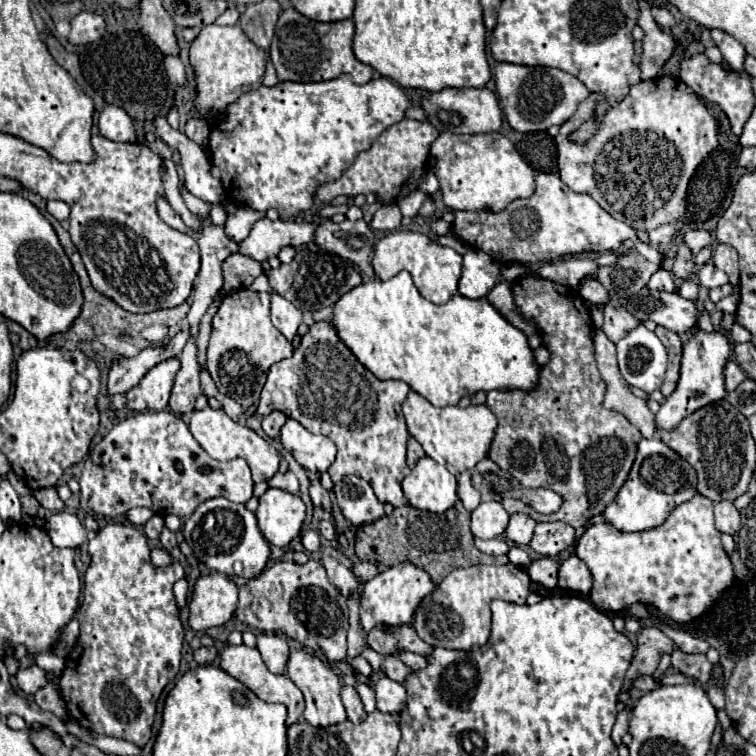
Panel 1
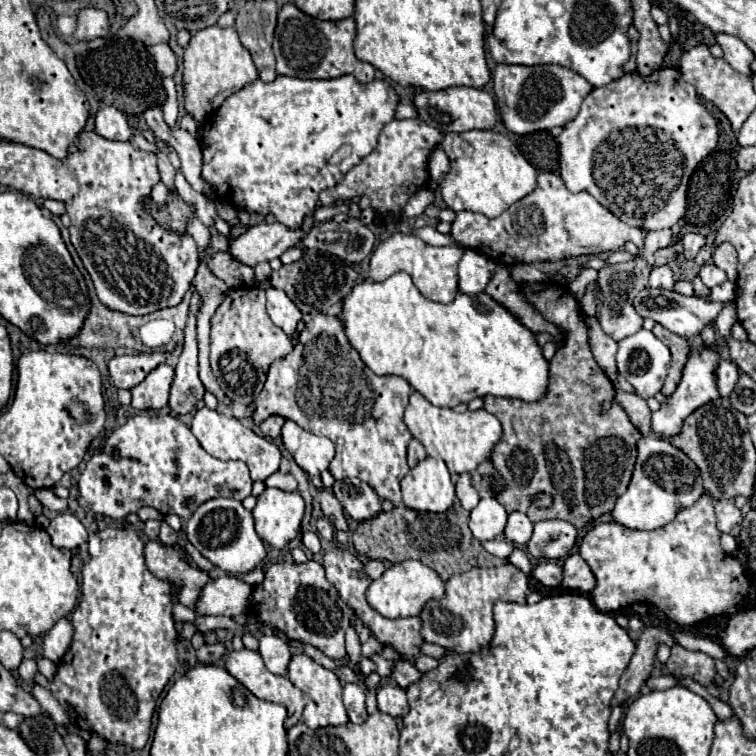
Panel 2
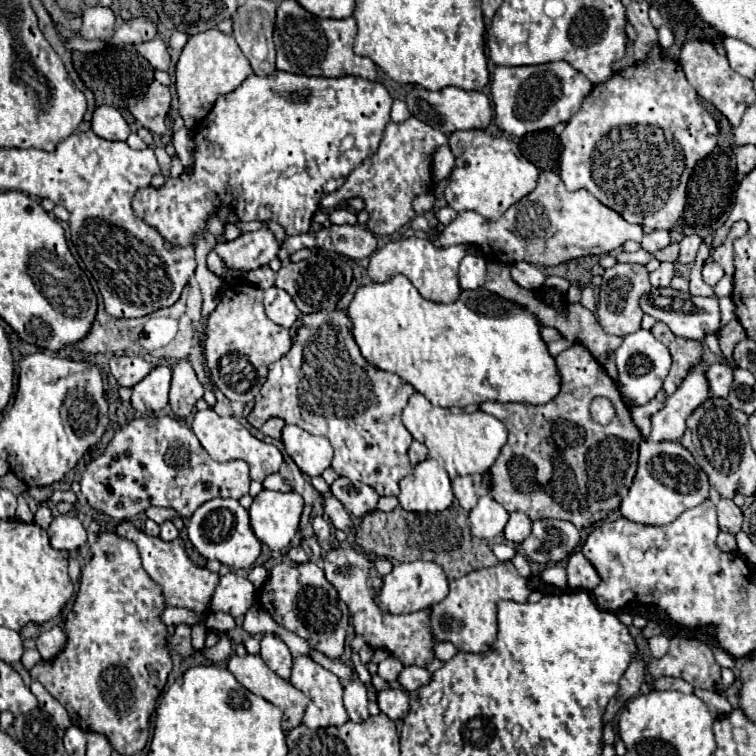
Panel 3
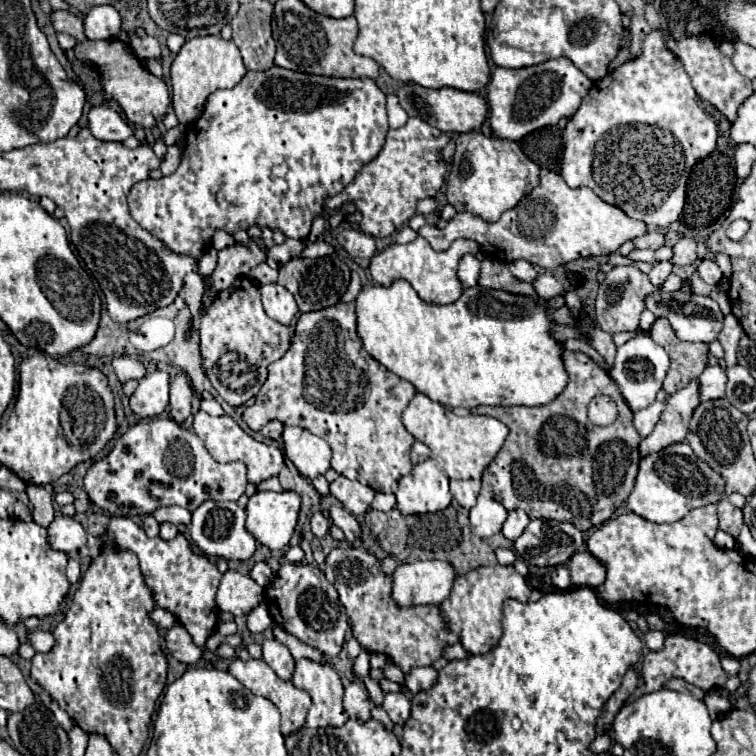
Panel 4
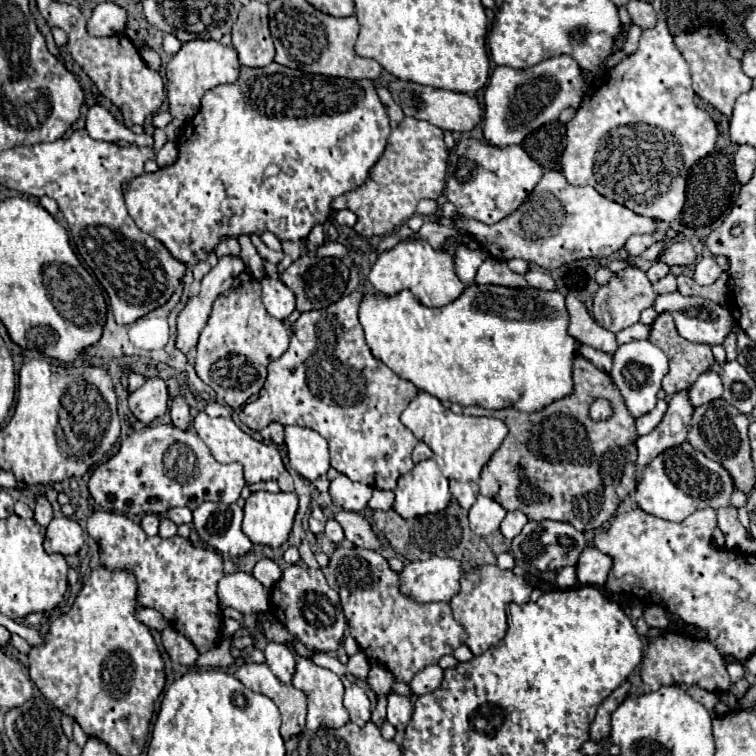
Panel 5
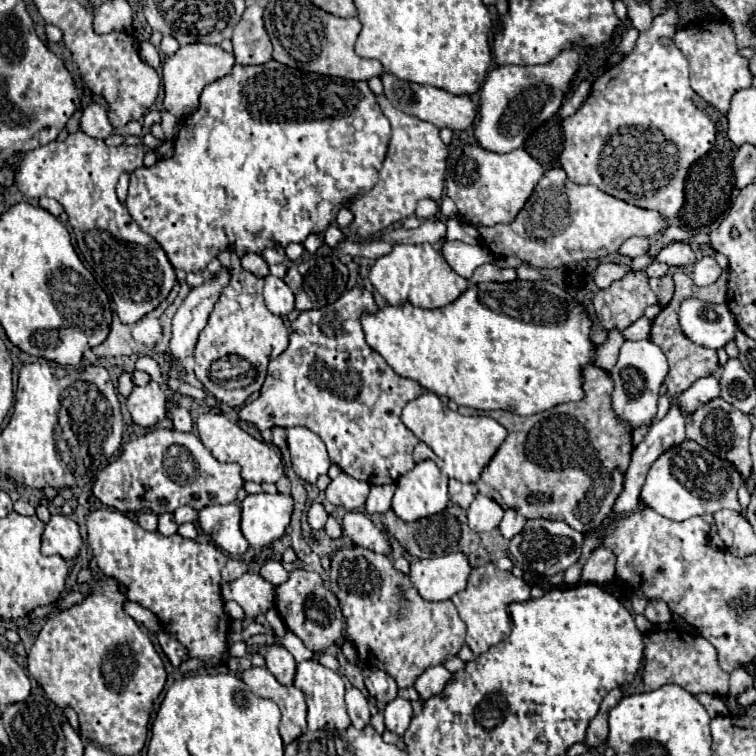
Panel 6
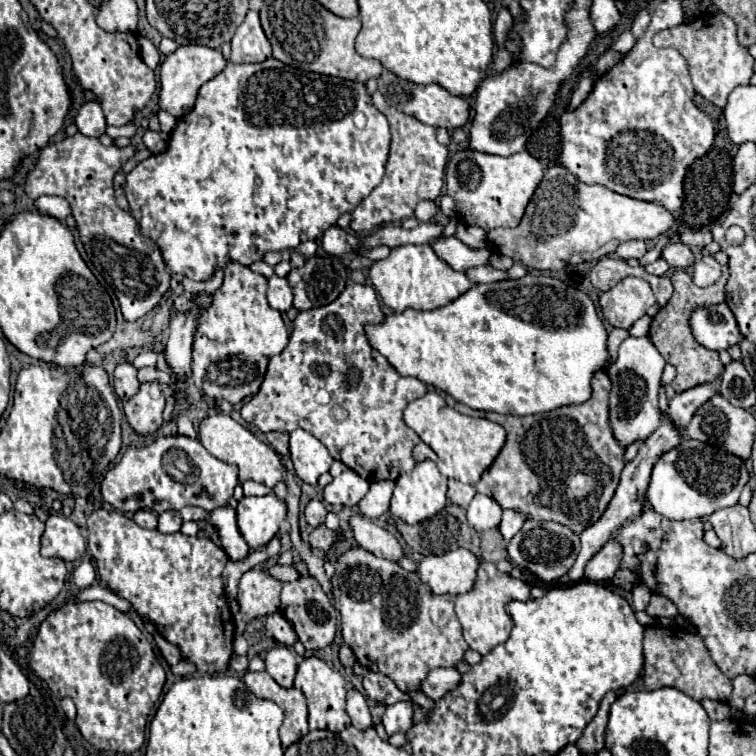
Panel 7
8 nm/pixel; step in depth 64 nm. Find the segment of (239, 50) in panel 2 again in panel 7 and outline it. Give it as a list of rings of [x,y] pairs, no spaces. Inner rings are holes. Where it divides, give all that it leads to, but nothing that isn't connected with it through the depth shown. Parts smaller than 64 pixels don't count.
[[[196,44],[180,46],[176,52],[166,56],[166,60],[160,64],[160,108],[176,118],[186,116],[188,112],[192,112],[202,84],[218,76],[226,68],[226,64],[228,60],[216,48],[196,46]]]

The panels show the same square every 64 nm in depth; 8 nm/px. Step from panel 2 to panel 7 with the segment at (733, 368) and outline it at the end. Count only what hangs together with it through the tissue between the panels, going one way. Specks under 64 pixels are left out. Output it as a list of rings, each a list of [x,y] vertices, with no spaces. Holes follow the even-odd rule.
[[[712,382],[698,384],[686,392],[680,392],[670,400],[666,416],[672,416],[672,420],[676,420],[676,424],[680,424],[680,430],[684,430],[686,424],[690,422],[690,418],[694,416],[694,412],[704,402],[708,402],[714,394],[718,394],[718,392],[716,392],[716,386]]]

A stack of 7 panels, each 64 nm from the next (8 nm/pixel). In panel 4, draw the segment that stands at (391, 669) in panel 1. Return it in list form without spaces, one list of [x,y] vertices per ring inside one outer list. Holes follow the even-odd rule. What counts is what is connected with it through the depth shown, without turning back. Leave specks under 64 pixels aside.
[[[412,668],[406,678],[404,678],[404,686],[416,694],[424,688],[430,688],[436,682],[436,670],[434,668]]]

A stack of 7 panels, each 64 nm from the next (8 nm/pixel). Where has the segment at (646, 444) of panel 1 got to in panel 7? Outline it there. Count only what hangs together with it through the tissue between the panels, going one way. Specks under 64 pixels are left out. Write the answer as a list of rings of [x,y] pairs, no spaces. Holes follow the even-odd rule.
[[[682,440],[680,446],[668,450],[654,464],[646,490],[652,508],[670,520],[706,518],[712,512],[738,504],[738,496],[748,482],[748,470],[736,456],[728,456],[698,440]]]

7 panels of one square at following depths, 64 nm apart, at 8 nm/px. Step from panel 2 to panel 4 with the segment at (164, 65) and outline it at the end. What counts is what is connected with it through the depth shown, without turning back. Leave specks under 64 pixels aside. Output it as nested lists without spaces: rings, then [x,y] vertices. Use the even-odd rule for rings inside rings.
[[[132,36],[130,40],[130,48],[134,50],[136,56],[140,58],[148,58],[148,60],[162,60],[162,48],[160,42],[154,36],[146,36],[146,38],[136,38]]]

